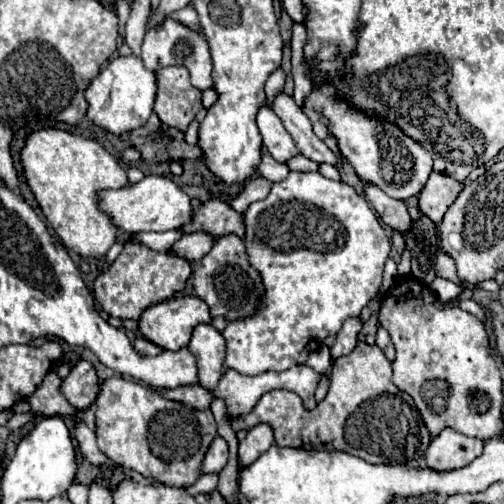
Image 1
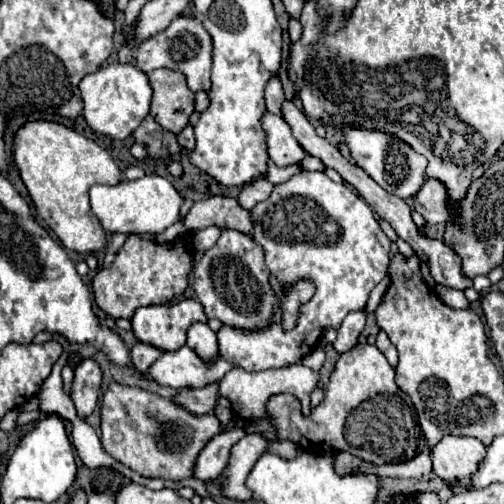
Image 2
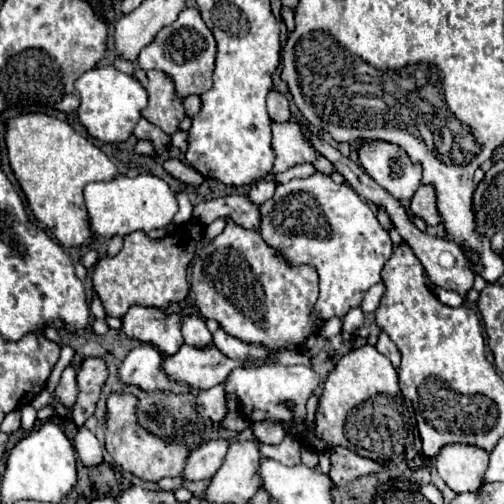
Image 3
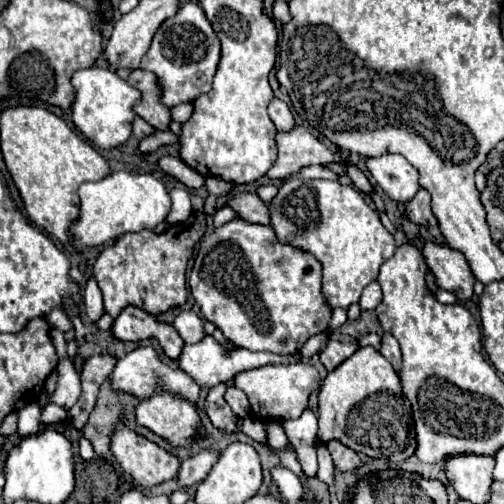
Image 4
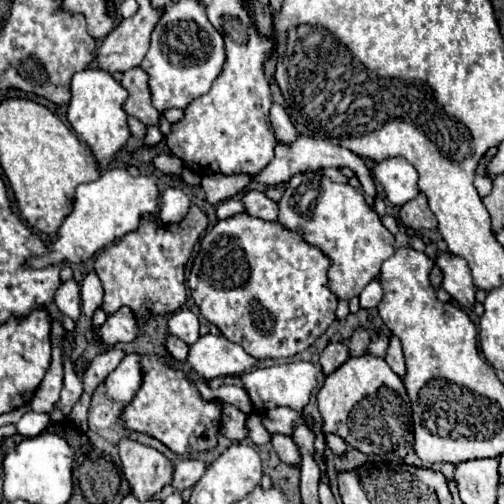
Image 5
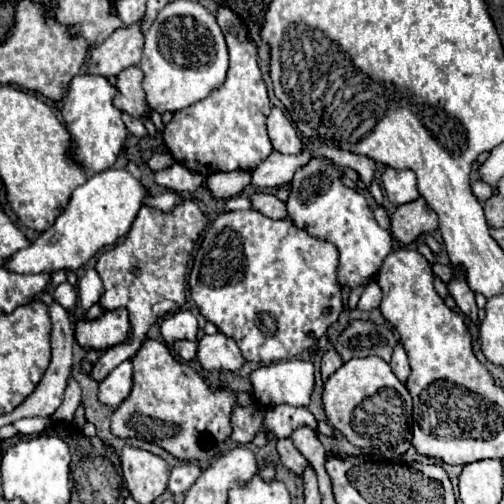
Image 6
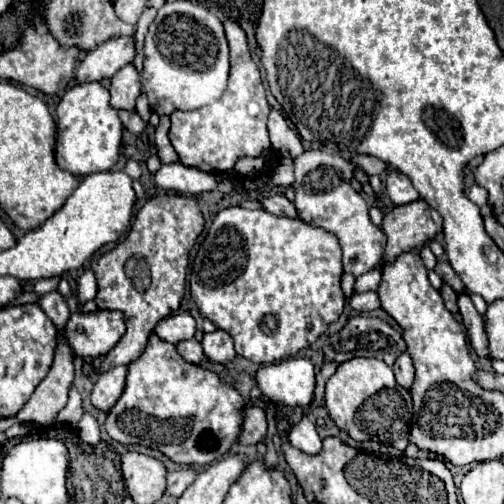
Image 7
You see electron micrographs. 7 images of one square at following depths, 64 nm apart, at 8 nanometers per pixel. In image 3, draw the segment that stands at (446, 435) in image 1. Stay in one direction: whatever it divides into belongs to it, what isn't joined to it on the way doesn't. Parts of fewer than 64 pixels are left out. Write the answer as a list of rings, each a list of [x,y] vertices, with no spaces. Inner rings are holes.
[[[444,444],[434,458],[440,478],[456,492],[476,492],[488,468],[488,452],[474,444]]]

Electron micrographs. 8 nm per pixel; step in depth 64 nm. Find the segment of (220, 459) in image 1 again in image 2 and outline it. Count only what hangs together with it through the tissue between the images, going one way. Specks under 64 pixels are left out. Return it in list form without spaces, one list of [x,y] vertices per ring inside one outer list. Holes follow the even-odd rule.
[[[234,428],[226,434],[216,434],[200,452],[198,460],[196,460],[196,468],[194,468],[194,476],[202,482],[206,480],[216,480],[222,470],[228,464],[228,456],[230,456],[230,448],[232,444],[236,444],[246,432],[240,428]]]

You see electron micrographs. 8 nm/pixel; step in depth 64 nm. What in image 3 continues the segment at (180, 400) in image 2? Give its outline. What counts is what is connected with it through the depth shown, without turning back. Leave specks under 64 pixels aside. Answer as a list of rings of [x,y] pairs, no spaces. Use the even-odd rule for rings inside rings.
[[[218,384],[214,388],[202,390],[194,398],[194,408],[202,418],[208,418],[212,422],[220,422],[226,416],[226,392],[224,386]]]

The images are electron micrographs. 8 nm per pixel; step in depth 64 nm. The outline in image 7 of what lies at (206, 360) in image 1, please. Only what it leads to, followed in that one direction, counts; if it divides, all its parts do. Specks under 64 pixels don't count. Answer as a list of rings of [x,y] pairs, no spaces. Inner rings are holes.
[[[182,312],[182,314],[166,316],[164,320],[160,320],[154,332],[156,332],[158,338],[162,338],[162,340],[166,340],[170,344],[178,344],[182,340],[194,338],[196,322],[188,312]]]

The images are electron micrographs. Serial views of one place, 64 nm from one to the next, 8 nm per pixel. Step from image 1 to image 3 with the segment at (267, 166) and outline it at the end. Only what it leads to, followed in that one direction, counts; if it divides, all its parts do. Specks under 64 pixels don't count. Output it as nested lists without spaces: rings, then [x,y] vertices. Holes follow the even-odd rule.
[[[296,164],[296,166],[288,168],[286,172],[280,172],[280,176],[274,174],[274,180],[276,180],[278,184],[284,184],[284,182],[290,182],[292,178],[306,178],[306,176],[310,176],[310,174],[314,174],[314,172],[316,172],[316,170],[314,170],[312,164]]]

